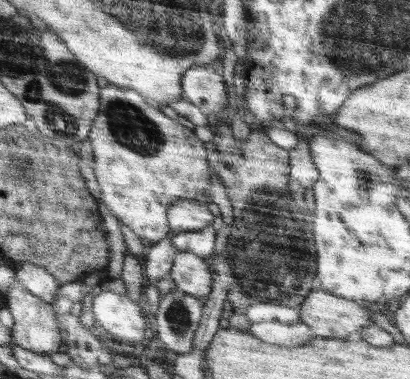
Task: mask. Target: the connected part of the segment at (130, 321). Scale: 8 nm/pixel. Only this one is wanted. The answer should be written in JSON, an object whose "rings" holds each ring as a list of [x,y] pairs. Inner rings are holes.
{"rings":[[[104,290],[93,297],[91,310],[99,325],[117,339],[131,343],[144,341],[146,321],[131,298]]]}

